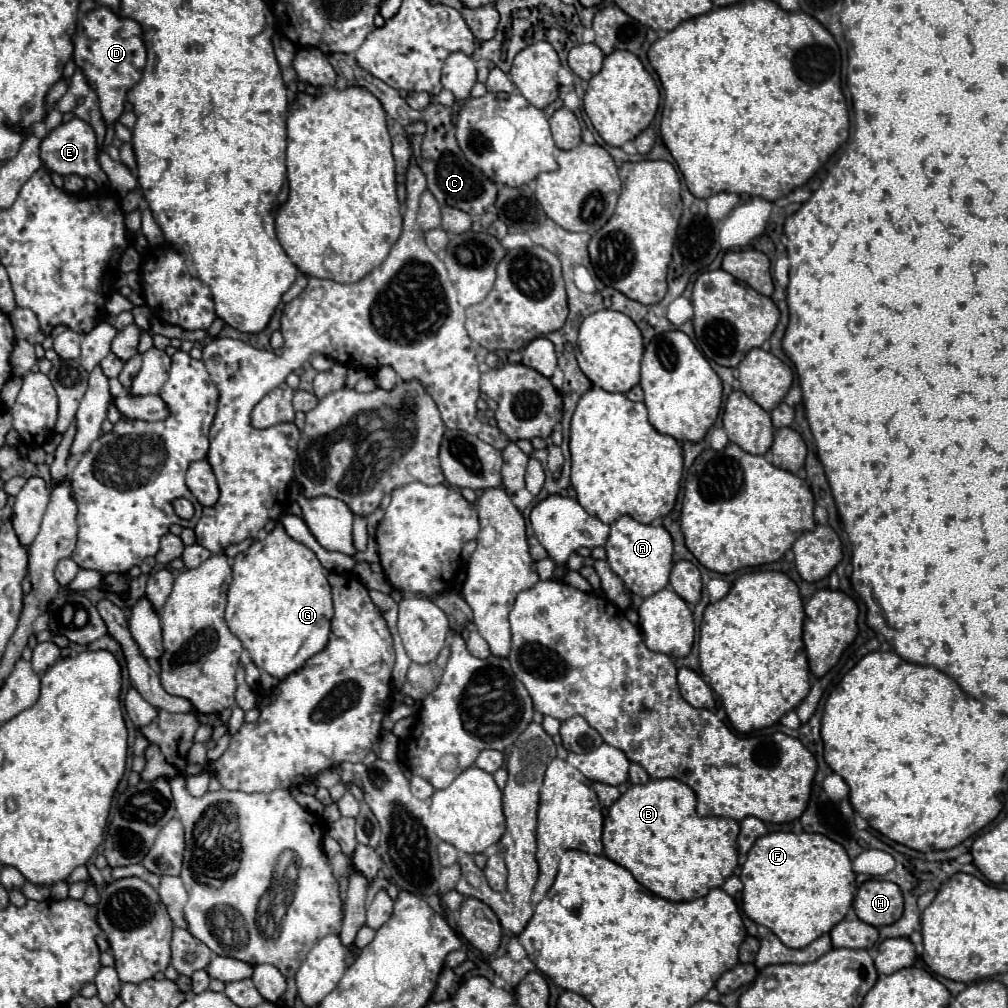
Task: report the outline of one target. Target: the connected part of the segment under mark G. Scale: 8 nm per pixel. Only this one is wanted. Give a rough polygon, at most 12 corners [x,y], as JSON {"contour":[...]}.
{"contour":[[275,525],[233,559],[225,621],[283,681],[325,649],[331,587]]}

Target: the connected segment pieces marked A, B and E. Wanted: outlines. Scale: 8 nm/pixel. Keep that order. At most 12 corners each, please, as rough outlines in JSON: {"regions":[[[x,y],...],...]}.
{"regions":[[[611,523],[609,567],[633,595],[667,587],[673,539],[661,523]],[[677,779],[631,785],[605,857],[693,901],[737,867],[739,823]],[[83,119],[53,129],[41,143],[45,169],[103,185],[97,139]]]}

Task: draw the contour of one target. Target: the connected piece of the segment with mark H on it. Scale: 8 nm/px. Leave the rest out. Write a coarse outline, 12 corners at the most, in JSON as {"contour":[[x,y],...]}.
{"contour":[[869,879],[853,909],[869,925],[891,925],[903,915],[901,889]]}

